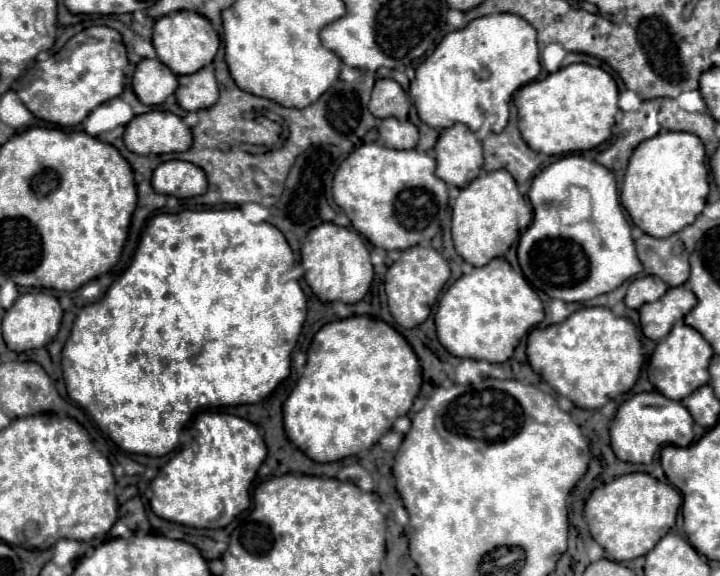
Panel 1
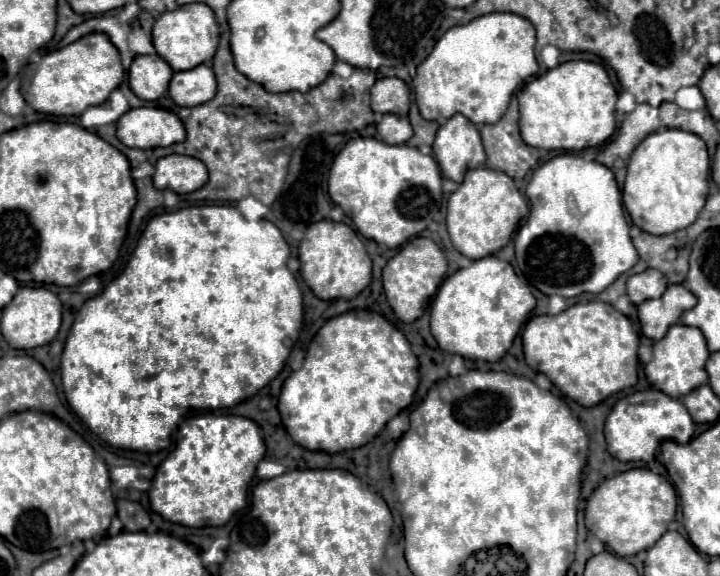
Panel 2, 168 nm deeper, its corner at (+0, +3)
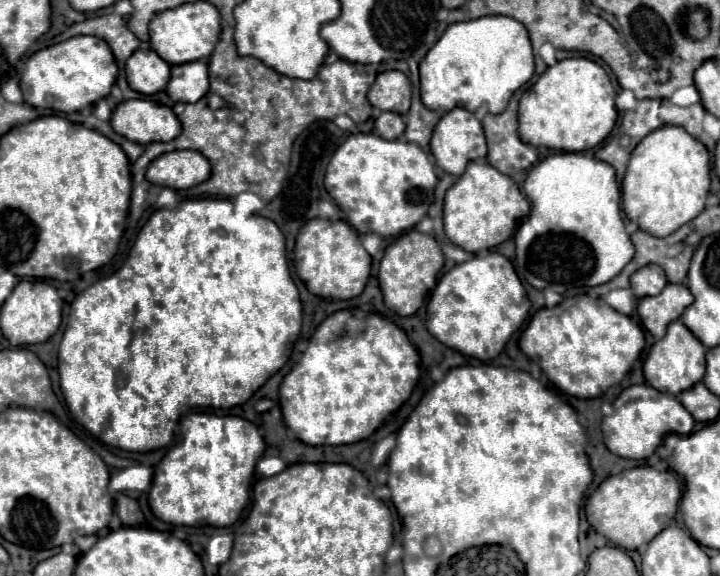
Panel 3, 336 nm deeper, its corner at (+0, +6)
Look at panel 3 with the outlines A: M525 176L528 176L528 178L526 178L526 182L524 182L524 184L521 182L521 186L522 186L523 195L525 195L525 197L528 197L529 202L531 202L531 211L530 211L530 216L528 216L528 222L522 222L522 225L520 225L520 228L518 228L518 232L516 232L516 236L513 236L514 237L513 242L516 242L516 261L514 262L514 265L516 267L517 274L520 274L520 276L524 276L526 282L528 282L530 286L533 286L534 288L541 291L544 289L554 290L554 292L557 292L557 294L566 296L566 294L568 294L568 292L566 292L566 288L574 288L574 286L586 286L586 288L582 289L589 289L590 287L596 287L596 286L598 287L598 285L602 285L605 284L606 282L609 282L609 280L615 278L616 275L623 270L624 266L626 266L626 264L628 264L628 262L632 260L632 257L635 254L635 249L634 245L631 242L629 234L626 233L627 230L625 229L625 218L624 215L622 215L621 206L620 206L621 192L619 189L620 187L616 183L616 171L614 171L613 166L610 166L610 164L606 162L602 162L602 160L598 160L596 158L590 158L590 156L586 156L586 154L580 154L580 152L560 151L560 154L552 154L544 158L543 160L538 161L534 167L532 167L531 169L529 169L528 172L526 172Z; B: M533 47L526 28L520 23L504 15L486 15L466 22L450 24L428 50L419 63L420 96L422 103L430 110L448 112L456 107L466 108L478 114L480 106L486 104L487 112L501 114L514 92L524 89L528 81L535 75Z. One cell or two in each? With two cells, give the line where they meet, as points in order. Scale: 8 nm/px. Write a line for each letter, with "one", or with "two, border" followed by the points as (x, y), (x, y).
A: one
B: one

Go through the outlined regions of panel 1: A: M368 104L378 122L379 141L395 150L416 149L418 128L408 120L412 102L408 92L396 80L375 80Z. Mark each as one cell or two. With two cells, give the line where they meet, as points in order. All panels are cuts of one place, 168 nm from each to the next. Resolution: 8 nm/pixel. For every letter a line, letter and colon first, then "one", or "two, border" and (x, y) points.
A: two, border (407, 119), (390, 116), (378, 120)

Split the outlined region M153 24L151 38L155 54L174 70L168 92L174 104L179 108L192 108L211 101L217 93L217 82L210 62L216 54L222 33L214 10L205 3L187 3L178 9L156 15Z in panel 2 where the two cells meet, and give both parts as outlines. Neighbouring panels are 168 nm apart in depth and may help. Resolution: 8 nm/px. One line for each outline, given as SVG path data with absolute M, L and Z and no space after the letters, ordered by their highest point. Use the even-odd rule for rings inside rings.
M187 3L178 9L165 11L156 15L153 24L151 38L155 54L162 57L174 72L209 64L216 54L222 29L219 28L214 10L205 3Z
M210 63L174 72L168 92L169 97L179 108L202 105L211 101L215 93L217 93L217 82Z

